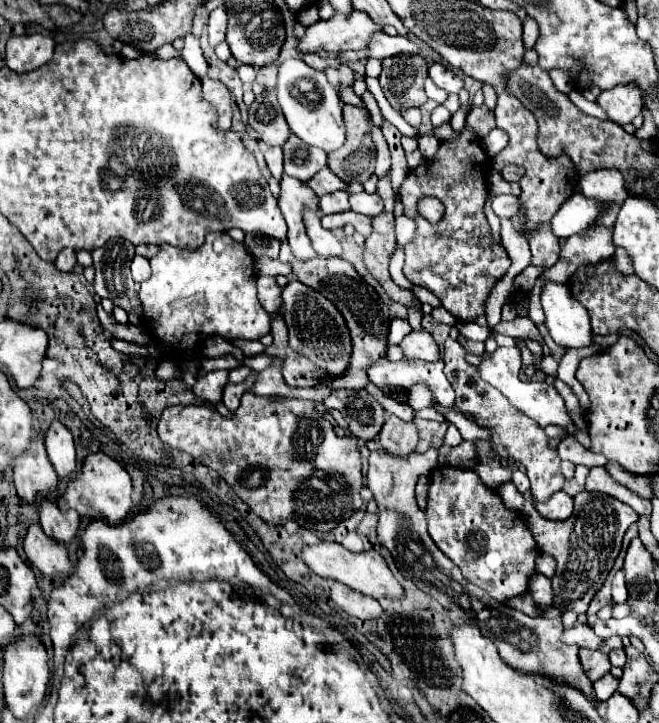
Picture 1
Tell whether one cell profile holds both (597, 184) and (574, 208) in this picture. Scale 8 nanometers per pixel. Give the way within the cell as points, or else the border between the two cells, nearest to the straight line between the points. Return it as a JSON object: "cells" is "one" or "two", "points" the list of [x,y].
{"cells":"two","points":[[581,193],[607,206],[606,214],[602,214],[602,217],[598,218],[596,226]]}

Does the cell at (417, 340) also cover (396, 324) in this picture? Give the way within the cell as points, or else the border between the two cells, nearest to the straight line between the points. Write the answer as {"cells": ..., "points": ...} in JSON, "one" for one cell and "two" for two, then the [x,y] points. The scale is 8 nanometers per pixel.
{"cells":"two","points":[[399,344],[414,328]]}

